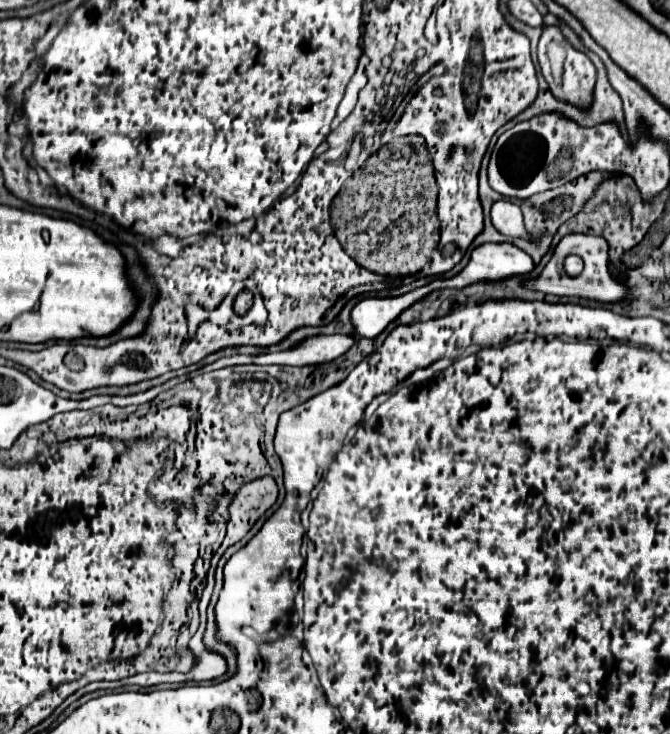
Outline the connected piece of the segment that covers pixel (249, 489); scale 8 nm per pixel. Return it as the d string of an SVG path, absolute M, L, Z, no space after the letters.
M271 476L245 482L229 502L229 524L227 536L223 540L225 546L239 542L257 522L257 518L275 504L275 500L277 500L277 484Z

